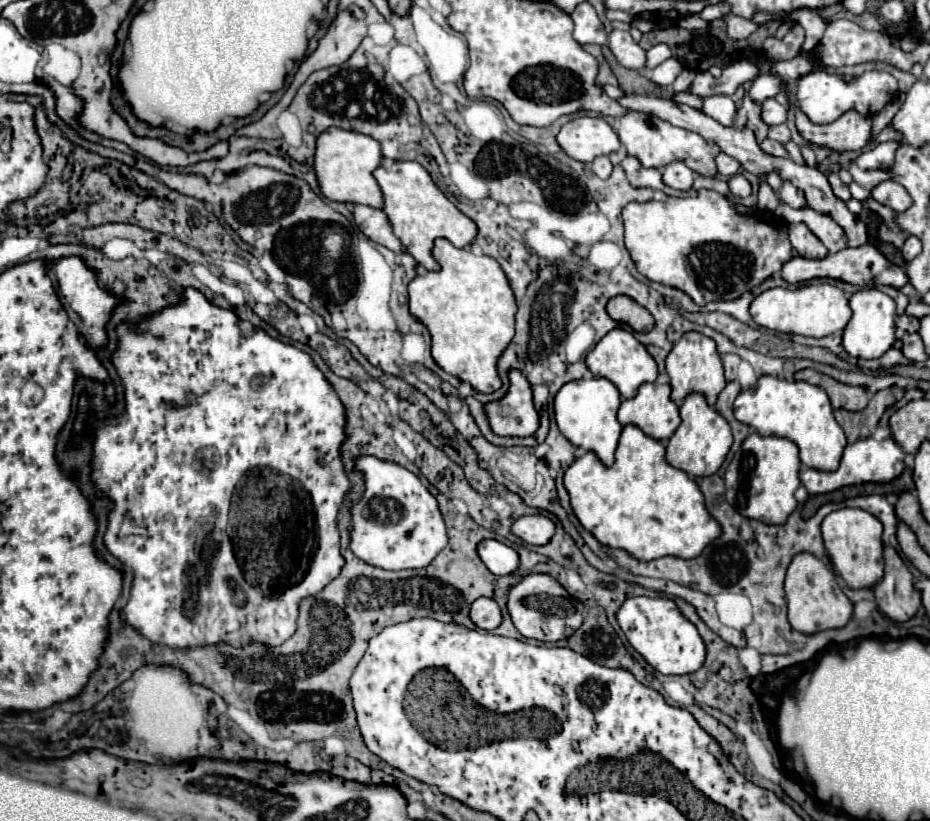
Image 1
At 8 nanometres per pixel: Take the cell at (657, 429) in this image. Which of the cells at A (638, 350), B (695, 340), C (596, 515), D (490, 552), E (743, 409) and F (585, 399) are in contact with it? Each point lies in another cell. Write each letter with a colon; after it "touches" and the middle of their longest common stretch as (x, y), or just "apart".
A: touches (638, 388)
B: touches (670, 394)
C: touches (644, 432)
D: apart
E: apart
F: touches (617, 413)

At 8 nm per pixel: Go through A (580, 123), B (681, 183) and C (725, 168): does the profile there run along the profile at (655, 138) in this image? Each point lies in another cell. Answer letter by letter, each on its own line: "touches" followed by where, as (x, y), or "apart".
A: touches (617, 136)
B: touches (681, 162)
C: touches (715, 163)

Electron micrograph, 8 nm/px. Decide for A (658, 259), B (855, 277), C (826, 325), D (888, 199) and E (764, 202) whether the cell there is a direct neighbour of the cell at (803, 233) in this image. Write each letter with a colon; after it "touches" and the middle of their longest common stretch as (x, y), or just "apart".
A: touches (789, 241)
B: touches (811, 258)
C: apart
D: apart
E: apart

